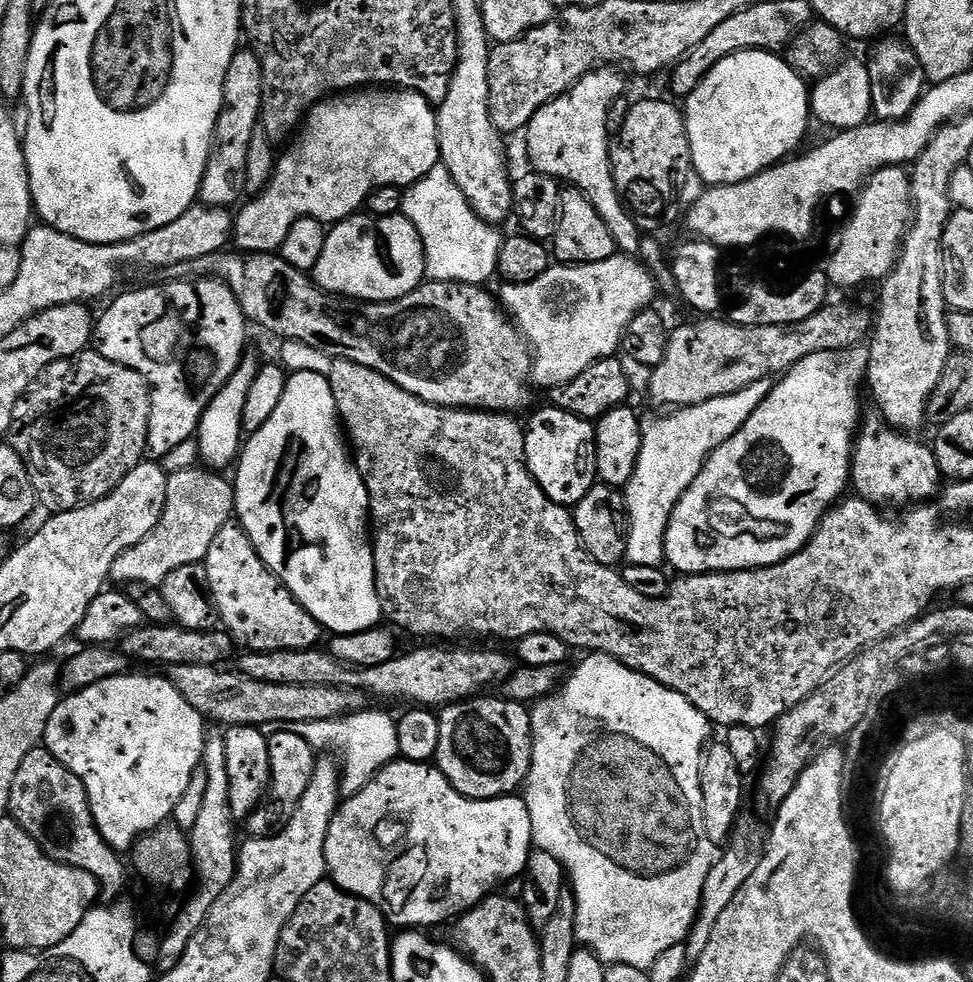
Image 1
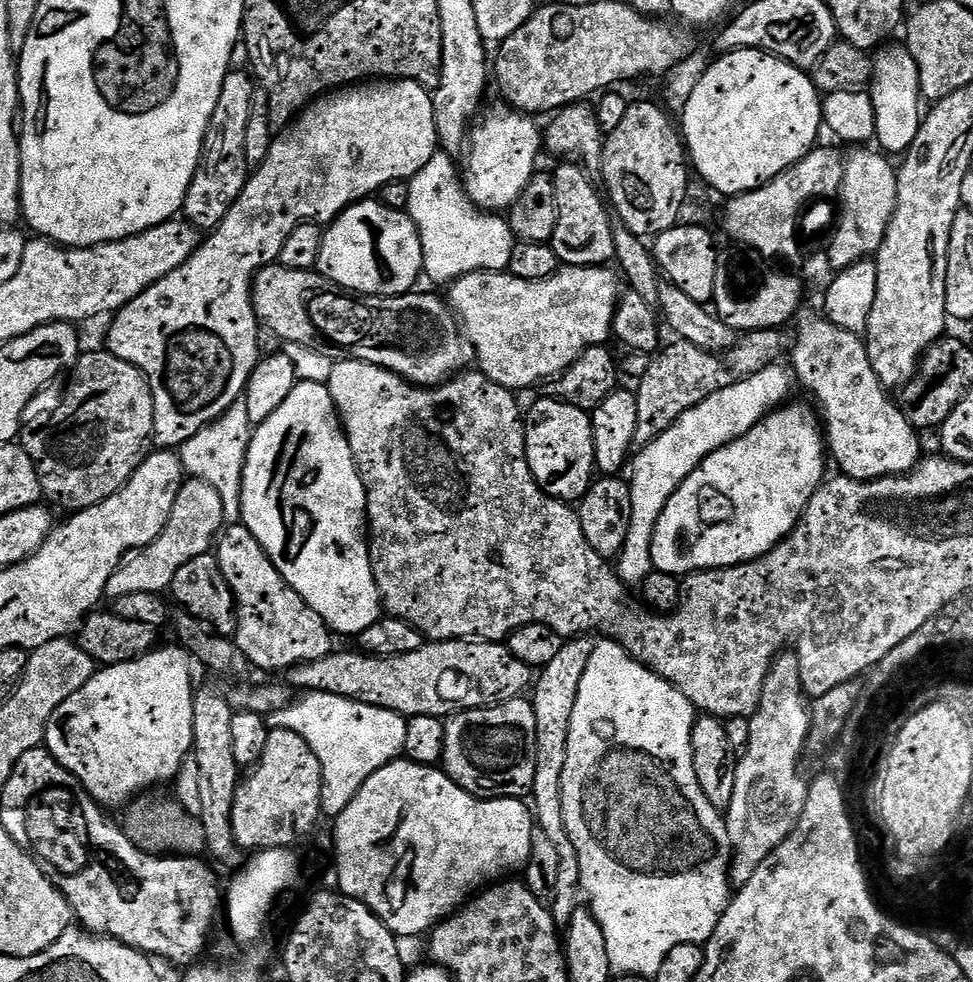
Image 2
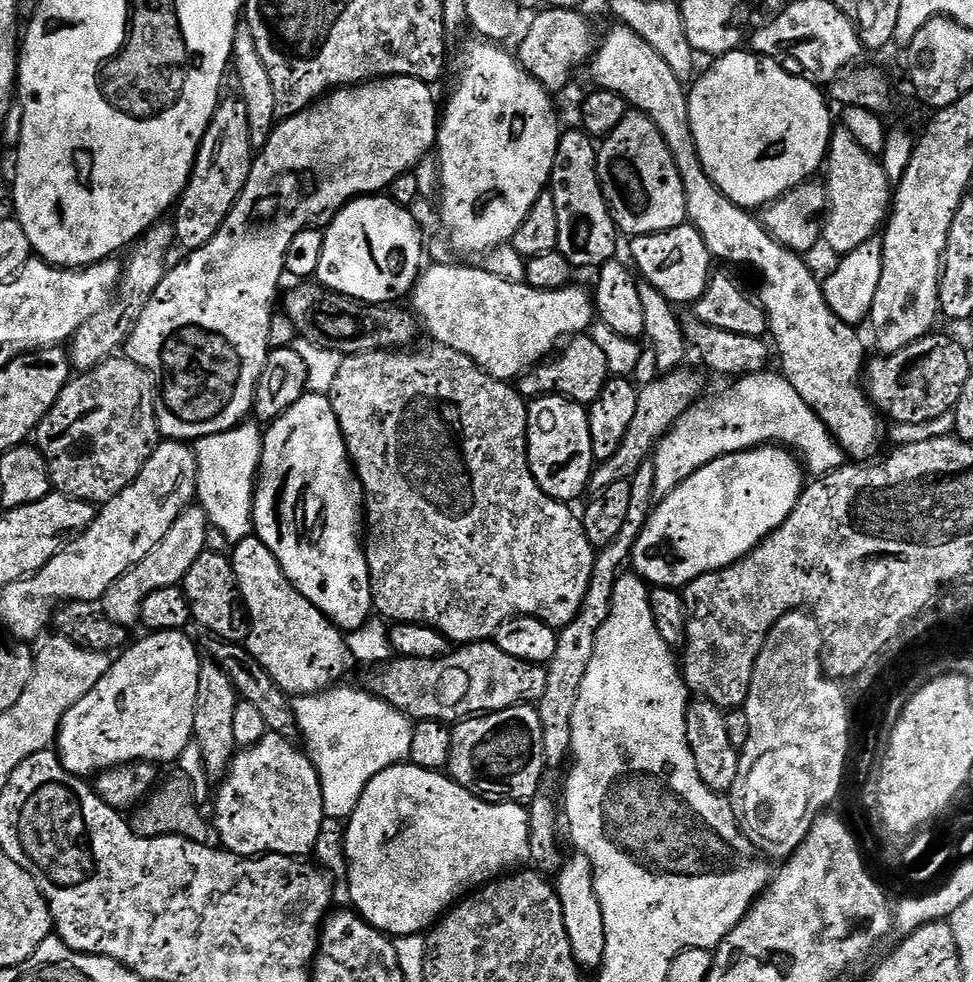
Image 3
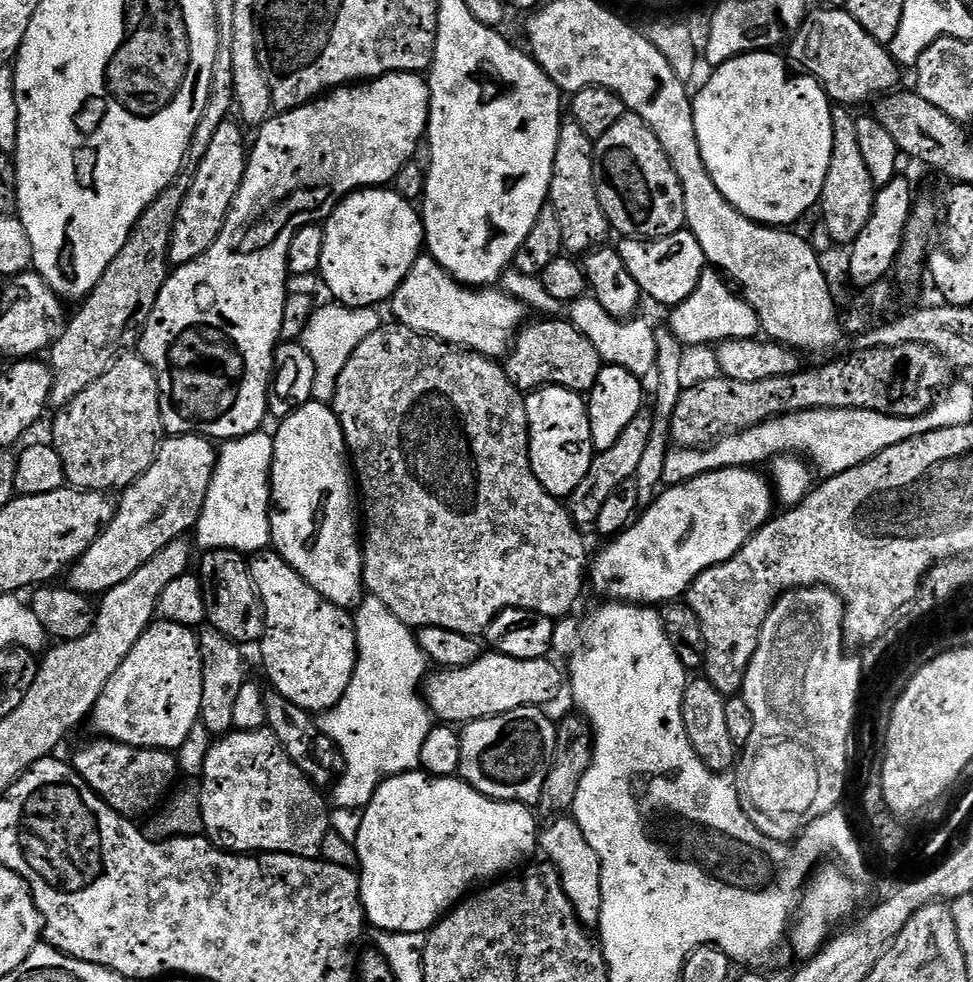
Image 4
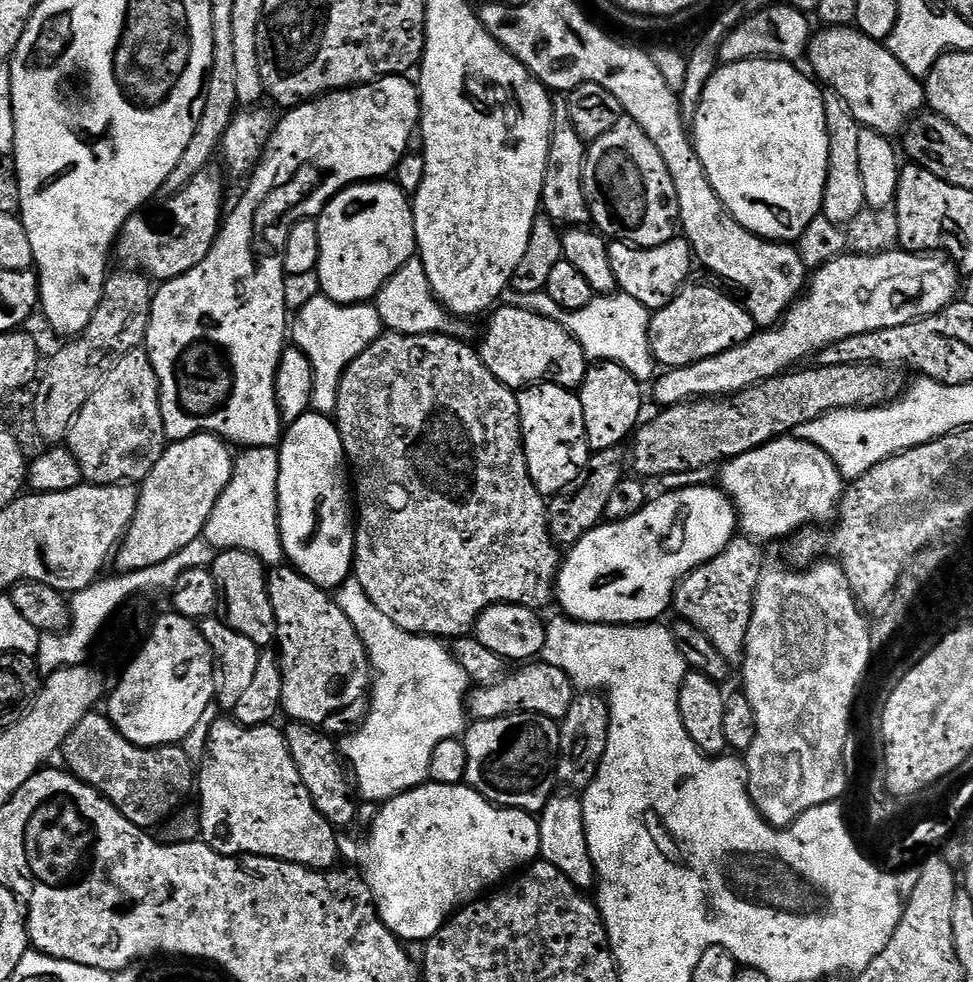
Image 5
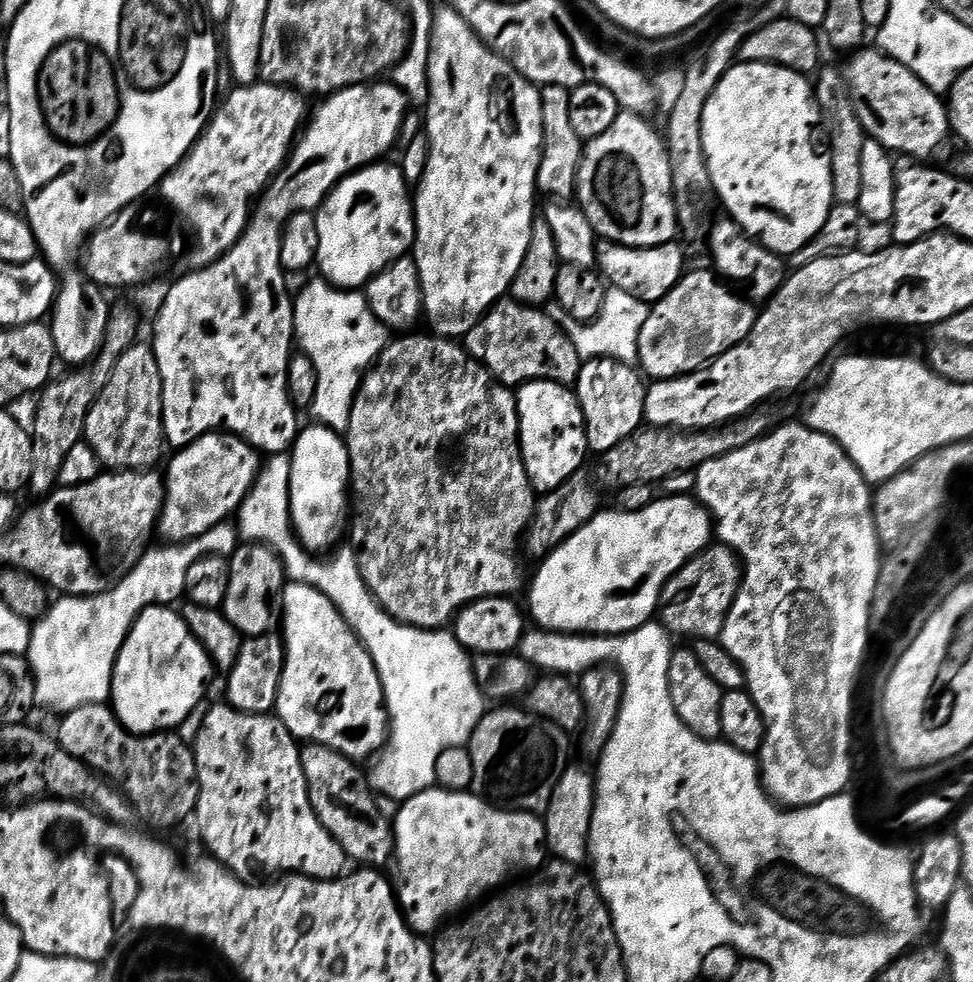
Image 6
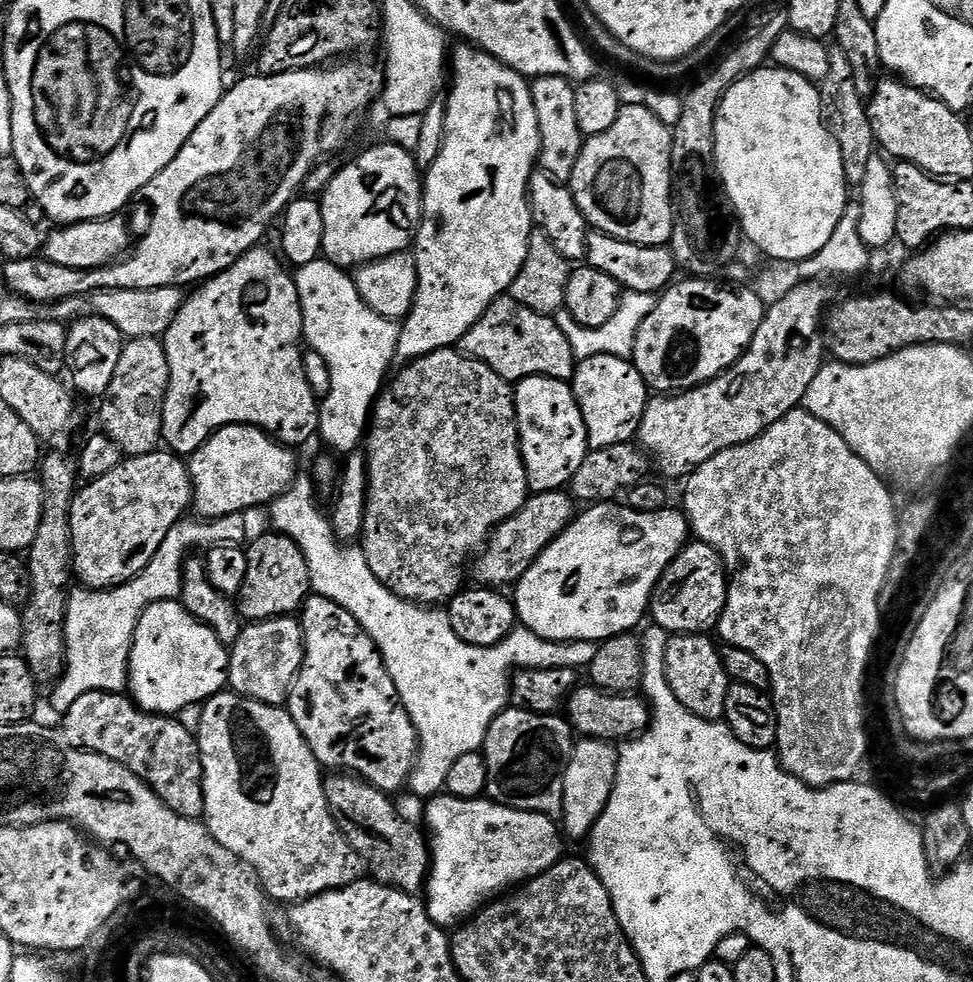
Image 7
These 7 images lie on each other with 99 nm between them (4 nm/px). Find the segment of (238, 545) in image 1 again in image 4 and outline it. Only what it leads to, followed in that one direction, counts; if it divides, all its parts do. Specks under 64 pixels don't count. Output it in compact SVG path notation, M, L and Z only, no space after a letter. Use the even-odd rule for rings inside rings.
M275 550L255 553L248 560L248 569L256 595L264 608L264 637L258 642L260 656L264 659L264 672L271 687L282 698L302 706L302 710L323 714L331 710L346 694L356 669L356 626L353 617L345 609L334 606L314 586L310 586Z

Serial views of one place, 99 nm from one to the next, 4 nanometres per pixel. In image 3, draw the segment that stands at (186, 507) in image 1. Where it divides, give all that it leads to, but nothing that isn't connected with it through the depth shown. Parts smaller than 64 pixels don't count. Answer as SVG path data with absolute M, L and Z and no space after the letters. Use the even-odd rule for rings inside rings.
M200 506L185 508L178 522L170 526L166 538L162 538L162 542L158 542L158 546L154 546L154 550L150 550L150 554L142 558L142 562L138 562L129 572L122 574L122 578L118 578L118 582L114 582L110 590L106 590L102 601L104 615L124 630L129 630L128 628L134 627L135 624L139 625L144 599L154 594L154 590L175 588L183 581L190 566L194 566L194 562L198 562L198 558L209 547L208 532L210 533L209 520L203 508Z

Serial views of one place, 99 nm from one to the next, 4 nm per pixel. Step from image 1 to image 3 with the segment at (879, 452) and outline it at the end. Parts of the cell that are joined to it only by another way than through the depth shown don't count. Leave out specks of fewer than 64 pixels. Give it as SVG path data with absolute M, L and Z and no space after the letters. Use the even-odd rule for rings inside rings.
M613 23L613 28L608 33L603 33L599 41L596 54L590 61L592 68L592 80L597 89L613 92L624 97L635 111L644 113L658 126L674 162L678 166L678 174L682 178L682 186L686 194L686 206L688 207L688 220L693 228L702 234L708 251L717 261L725 260L728 264L745 264L753 268L764 279L764 285L760 288L758 303L768 314L768 332L772 336L771 343L774 352L780 355L779 371L798 390L798 398L822 418L822 422L828 427L828 433L833 436L845 457L852 462L868 462L880 448L880 423L882 417L876 411L873 403L868 398L865 385L861 383L866 372L866 355L864 356L864 344L855 327L847 324L835 316L824 297L824 285L811 273L805 257L798 252L791 252L786 246L782 246L764 228L759 219L756 220L751 211L739 208L730 198L723 196L716 188L716 184L706 174L706 170L700 161L698 146L694 142L694 134L690 126L690 110L688 109L688 92L685 85L662 62L650 42L642 42L634 30L630 30L624 24Z

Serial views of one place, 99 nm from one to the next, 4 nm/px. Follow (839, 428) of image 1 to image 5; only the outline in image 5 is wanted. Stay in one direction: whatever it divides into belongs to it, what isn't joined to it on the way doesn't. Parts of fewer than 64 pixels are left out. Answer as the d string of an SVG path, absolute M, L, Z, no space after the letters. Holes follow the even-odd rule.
M697 486L695 488L677 488L675 490L665 491L665 496L649 499L642 510L638 510L638 514L634 514L625 520L614 520L611 522L601 522L596 525L594 530L590 530L577 544L571 545L567 549L566 555L563 557L560 567L560 575L556 585L555 595L558 597L558 604L564 607L563 615L565 617L581 620L583 624L651 624L661 619L667 608L671 609L674 604L674 597L680 582L688 577L694 569L702 566L706 562L710 562L718 554L722 554L722 550L726 550L726 546L733 540L738 532L738 508L730 499L727 492L719 487L713 486Z

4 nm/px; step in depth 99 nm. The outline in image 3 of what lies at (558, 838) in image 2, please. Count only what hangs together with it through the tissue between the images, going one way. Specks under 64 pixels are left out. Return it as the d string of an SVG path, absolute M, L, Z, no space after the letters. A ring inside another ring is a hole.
M643 471L634 473L630 481L630 506L626 510L626 522L622 525L622 531L610 542L610 546L597 551L594 574L590 578L586 598L575 618L565 628L559 629L558 650L554 650L554 658L546 666L548 670L546 694L542 694L542 698L538 701L545 769L552 770L560 767L563 769L569 763L572 754L572 719L578 694L582 690L582 678L586 678L590 658L594 658L598 630L604 625L606 618L610 618L616 579L622 575L626 565L631 561L634 546L642 530L648 525L648 517L652 514L656 499L656 487L652 475L645 474Z

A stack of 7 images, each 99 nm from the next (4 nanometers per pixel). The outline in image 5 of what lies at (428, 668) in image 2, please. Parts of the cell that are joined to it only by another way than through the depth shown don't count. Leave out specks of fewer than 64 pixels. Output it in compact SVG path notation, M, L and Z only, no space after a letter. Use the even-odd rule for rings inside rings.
M528 662L517 672L509 671L493 684L476 686L467 697L466 707L473 721L493 720L509 716L515 712L537 712L557 722L563 720L566 710L570 710L574 699L574 685L562 670L543 662Z

